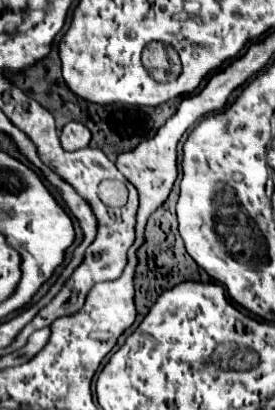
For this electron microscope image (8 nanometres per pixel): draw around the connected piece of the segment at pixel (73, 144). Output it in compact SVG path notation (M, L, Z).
M69 122L61 130L61 146L65 150L79 150L85 148L91 140L91 132L81 122Z

